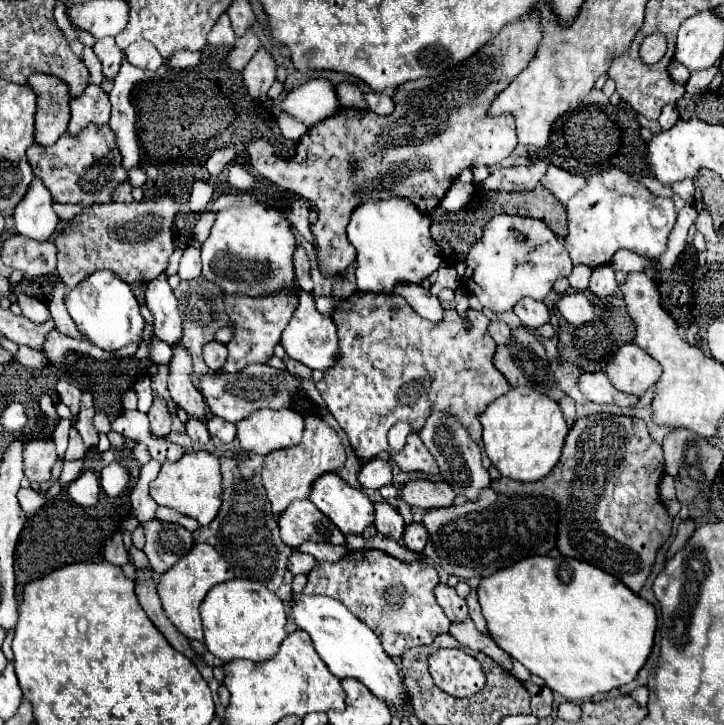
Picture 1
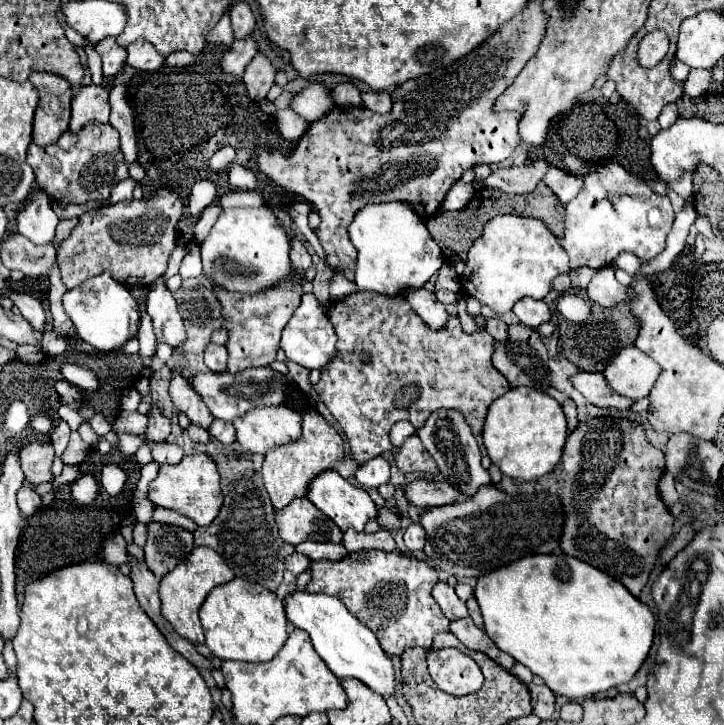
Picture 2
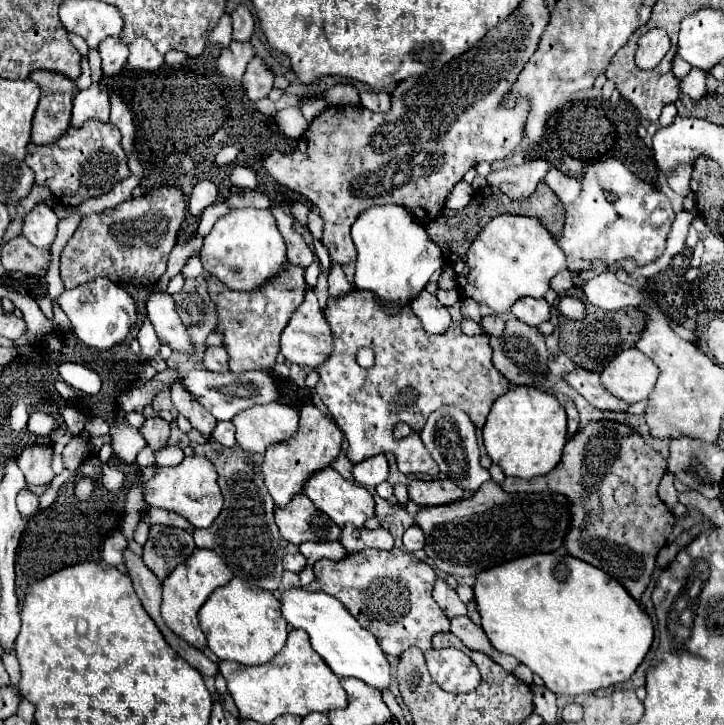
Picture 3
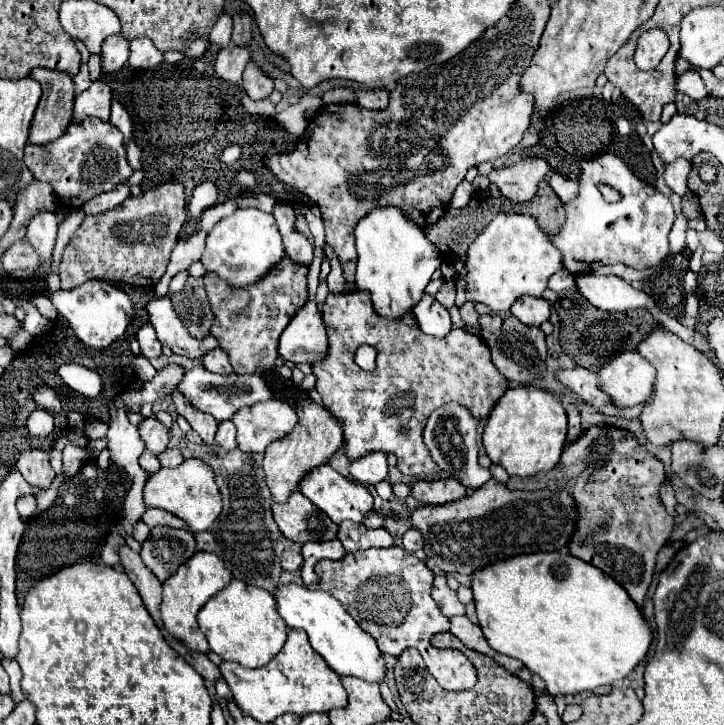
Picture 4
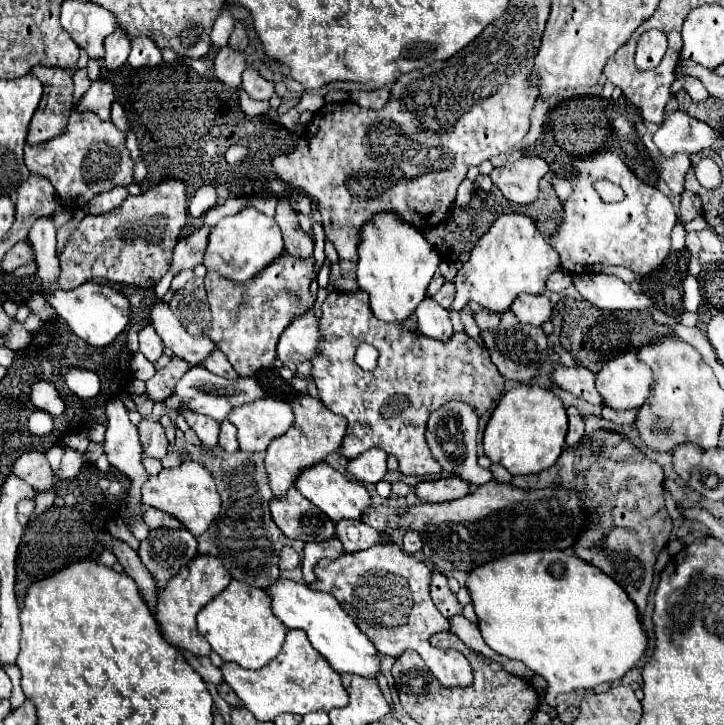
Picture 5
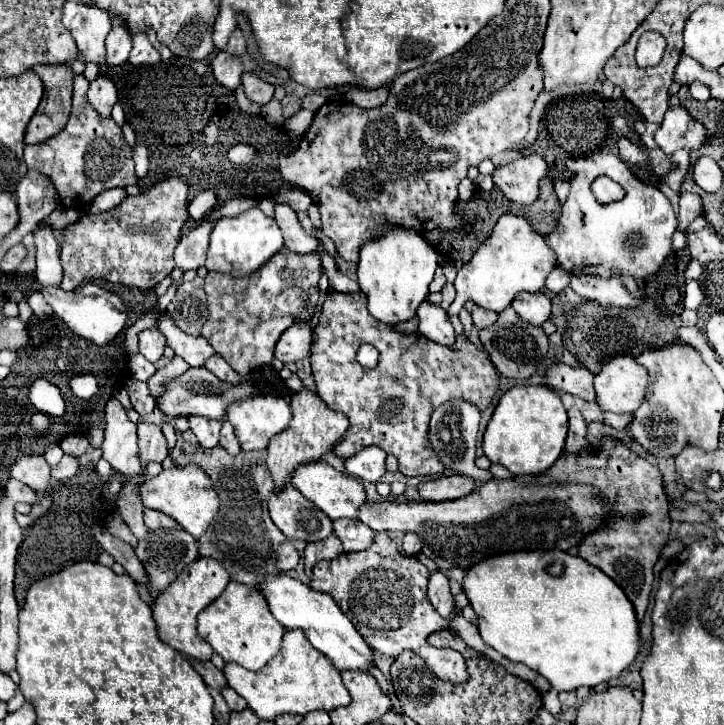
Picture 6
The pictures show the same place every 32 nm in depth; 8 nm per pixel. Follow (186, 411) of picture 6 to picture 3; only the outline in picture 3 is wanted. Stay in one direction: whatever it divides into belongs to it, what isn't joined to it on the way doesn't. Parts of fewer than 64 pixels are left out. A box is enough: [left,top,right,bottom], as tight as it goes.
[182,368,278,420]

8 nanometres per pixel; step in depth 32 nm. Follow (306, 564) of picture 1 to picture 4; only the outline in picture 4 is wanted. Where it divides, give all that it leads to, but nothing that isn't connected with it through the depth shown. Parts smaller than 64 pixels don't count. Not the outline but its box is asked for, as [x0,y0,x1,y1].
[280,550,302,570]

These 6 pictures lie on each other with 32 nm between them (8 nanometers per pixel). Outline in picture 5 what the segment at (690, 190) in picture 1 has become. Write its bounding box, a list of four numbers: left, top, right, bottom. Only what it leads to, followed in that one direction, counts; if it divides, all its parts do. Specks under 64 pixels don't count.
[658,154,690,194]

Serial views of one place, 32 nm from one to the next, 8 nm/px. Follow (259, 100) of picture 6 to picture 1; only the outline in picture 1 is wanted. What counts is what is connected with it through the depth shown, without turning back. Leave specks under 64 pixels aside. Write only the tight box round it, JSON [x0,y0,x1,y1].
[242,48,276,102]

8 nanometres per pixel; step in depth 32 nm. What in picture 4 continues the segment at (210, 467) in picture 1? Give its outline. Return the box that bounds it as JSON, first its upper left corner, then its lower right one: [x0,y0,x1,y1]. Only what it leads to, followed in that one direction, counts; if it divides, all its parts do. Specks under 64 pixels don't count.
[144,458,222,534]

